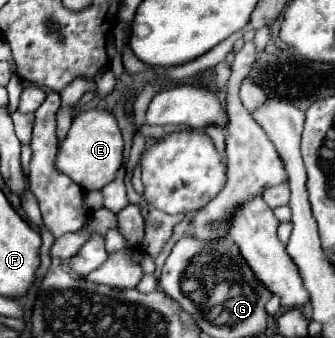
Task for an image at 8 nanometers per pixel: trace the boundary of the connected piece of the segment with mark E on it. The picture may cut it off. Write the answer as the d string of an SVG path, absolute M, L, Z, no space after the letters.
M91 108L79 112L73 118L73 124L65 140L59 144L59 152L55 156L55 168L67 174L81 188L91 192L91 190L101 190L105 184L109 184L115 178L121 164L123 164L123 138L115 116L103 108Z

